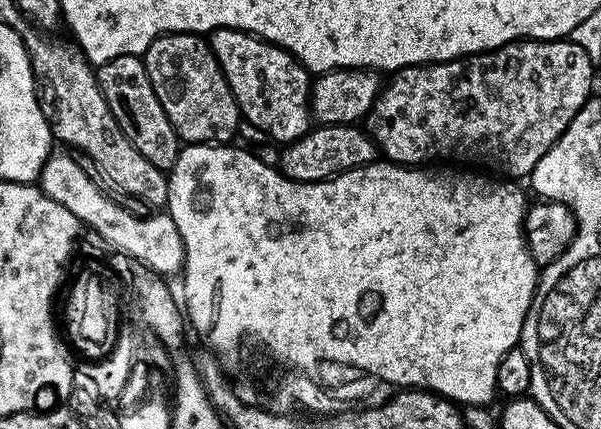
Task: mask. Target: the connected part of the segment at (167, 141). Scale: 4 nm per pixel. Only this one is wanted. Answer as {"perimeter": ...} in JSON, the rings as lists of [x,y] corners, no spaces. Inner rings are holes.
{"perimeter":[[[117,56],[112,58],[112,62],[97,65],[96,75],[100,90],[108,102],[108,110],[116,118],[120,130],[130,139],[132,146],[136,146],[136,150],[144,154],[144,158],[148,158],[152,166],[163,170],[172,167],[180,151],[180,141],[172,122],[168,122],[168,114],[164,114],[164,106],[160,106],[160,98],[156,98],[156,90],[152,90],[145,59],[142,56]]]}

